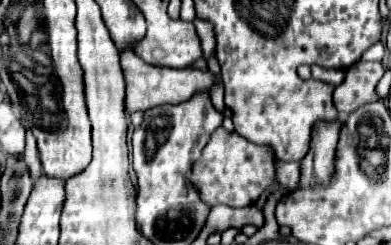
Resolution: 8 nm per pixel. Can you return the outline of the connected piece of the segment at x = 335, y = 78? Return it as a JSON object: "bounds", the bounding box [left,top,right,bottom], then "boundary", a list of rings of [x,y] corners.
{"bounds":[311,65,345,85],"boundary":[[[313,65],[311,71],[313,71],[313,79],[321,79],[321,81],[331,83],[331,85],[340,85],[345,78],[343,69],[323,69],[319,65]]]}

